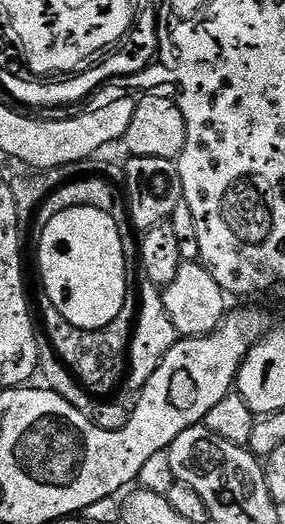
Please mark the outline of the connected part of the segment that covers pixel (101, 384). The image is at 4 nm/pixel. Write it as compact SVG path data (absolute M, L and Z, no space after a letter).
M128 306L128 310L122 310L105 330L79 330L68 325L66 316L62 316L58 308L52 310L52 334L48 337L50 344L89 394L108 396L116 385L116 389L121 385L126 374L126 355L137 313L138 306Z

